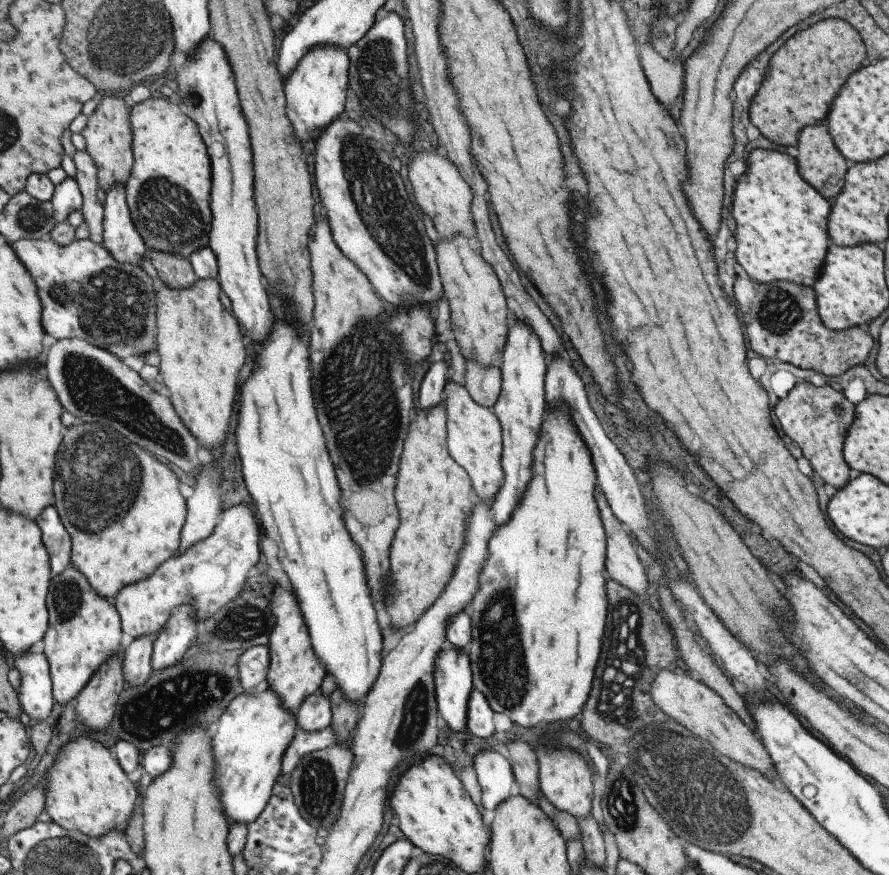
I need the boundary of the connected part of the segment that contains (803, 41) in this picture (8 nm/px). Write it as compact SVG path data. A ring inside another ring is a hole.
M840 19L817 21L814 26L788 38L772 56L760 90L750 104L753 133L761 133L776 144L797 146L800 131L805 126L827 119L840 88L862 67L866 57L867 48L860 33Z

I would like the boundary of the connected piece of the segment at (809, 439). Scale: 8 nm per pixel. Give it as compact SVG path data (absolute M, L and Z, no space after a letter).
M798 380L790 394L774 408L782 430L800 446L816 474L820 474L826 484L838 490L850 482L850 467L844 460L843 450L847 432L855 422L855 406L842 390L836 390L832 385L816 387L808 381Z

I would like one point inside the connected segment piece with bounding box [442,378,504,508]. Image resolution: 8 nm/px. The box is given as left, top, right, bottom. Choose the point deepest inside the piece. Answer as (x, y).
(474, 436)

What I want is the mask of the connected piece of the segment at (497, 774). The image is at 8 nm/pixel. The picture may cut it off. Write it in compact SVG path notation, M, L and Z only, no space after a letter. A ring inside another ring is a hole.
M473 748L474 767L482 790L482 806L496 810L506 798L517 791L516 779L510 762L499 752Z

